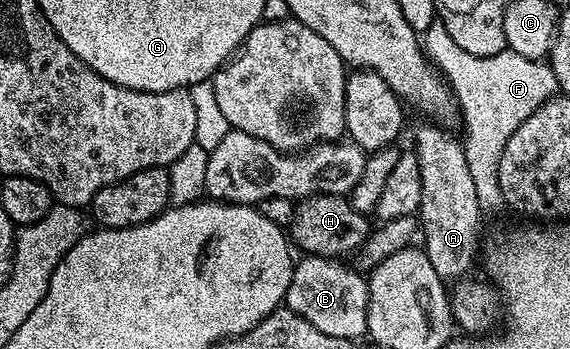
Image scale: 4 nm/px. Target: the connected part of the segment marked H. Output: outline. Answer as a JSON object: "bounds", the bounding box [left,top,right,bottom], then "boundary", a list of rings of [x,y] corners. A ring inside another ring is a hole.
{"bounds":[289,196,373,258],"boundary":[[[308,196],[298,201],[295,216],[289,229],[290,239],[300,253],[328,258],[343,258],[343,255],[358,252],[359,247],[367,241],[373,231],[364,213],[355,211],[347,196]]]}

